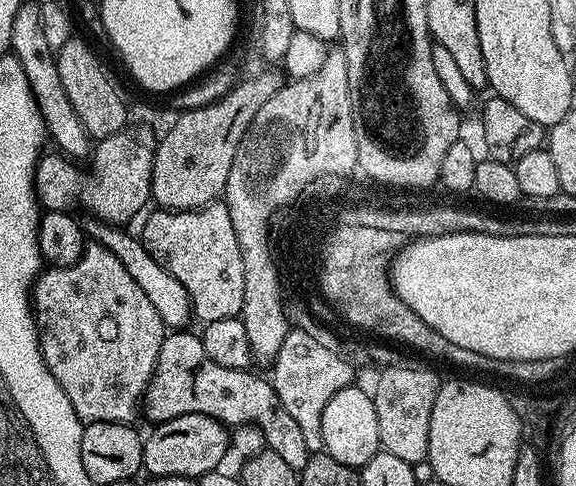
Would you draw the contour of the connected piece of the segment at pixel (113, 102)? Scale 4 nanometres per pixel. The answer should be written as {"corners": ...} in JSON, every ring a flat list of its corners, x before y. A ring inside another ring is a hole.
{"corners":[[72,36,64,46,58,47,55,63,57,76,61,76,61,84,65,87,65,96,69,96,69,104,73,104,73,110,77,116,81,116,81,122,85,124,92,139,109,138,128,125,129,108,127,112,114,80,107,75,102,60,95,55,94,48,85,39]]}

